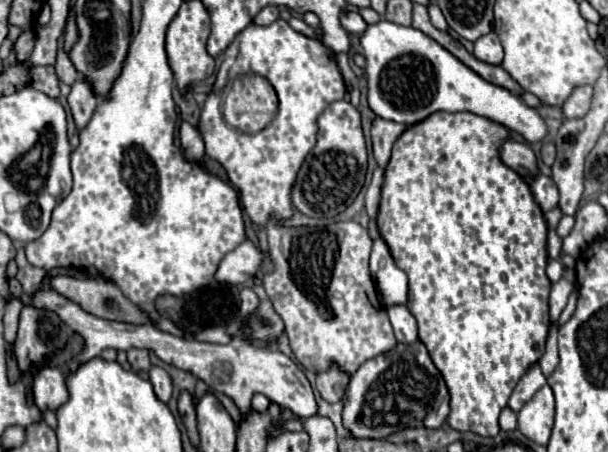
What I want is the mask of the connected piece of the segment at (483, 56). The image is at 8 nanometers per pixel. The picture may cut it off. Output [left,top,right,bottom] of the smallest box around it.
[473,32,503,66]

